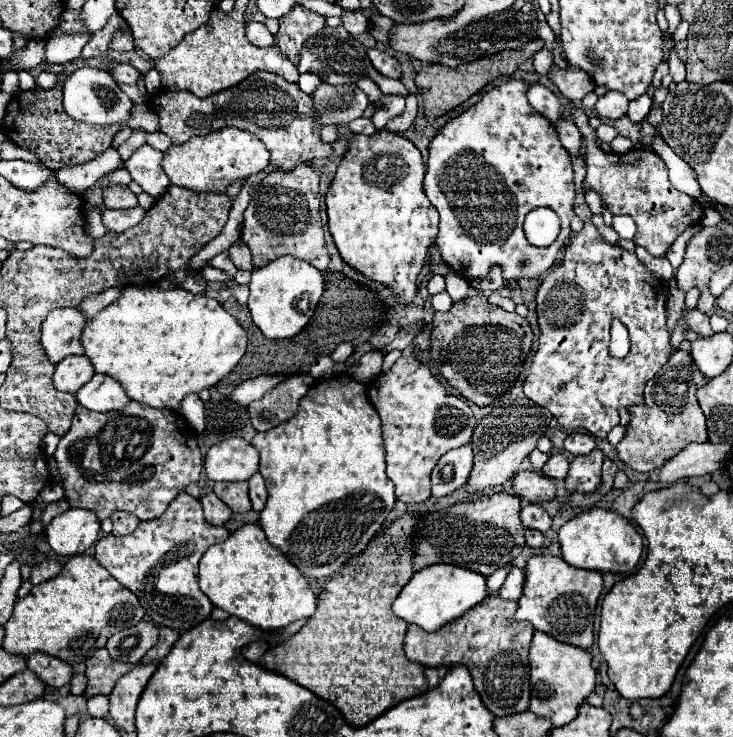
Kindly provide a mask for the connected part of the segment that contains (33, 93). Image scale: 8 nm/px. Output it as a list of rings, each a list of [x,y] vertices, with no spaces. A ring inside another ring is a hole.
[[[66,74],[58,76],[58,84],[52,90],[30,90],[30,92],[18,92],[8,104],[6,116],[2,120],[2,130],[16,146],[28,148],[34,154],[40,156],[40,162],[50,168],[58,170],[64,164],[86,164],[94,160],[98,154],[108,150],[112,146],[112,140],[120,128],[114,126],[92,126],[92,124],[80,124],[72,120],[64,108],[62,108],[62,84]]]

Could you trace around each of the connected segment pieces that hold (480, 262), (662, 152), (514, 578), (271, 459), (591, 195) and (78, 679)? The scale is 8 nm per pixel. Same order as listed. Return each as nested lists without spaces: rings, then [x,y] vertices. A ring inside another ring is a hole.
[[[508,80],[486,92],[478,104],[452,118],[430,142],[428,168],[424,176],[424,192],[440,214],[440,232],[436,246],[444,262],[466,280],[484,278],[492,266],[502,268],[508,282],[518,278],[538,278],[556,262],[566,238],[570,236],[570,220],[574,216],[574,170],[566,148],[558,140],[554,124],[540,116],[526,98],[528,84],[524,80]],[[538,206],[552,208],[562,220],[562,232],[554,244],[546,248],[532,246],[522,230],[526,214]]]
[[[656,136],[656,138],[654,138],[652,148],[658,152],[658,156],[660,156],[660,158],[664,160],[664,164],[668,166],[668,170],[670,170],[670,182],[672,182],[678,190],[686,192],[688,196],[692,196],[692,198],[702,198],[702,190],[700,190],[700,186],[698,186],[696,172],[694,172],[680,156],[676,156],[670,146],[666,146],[666,142],[662,140],[662,136]]]
[[[512,566],[498,594],[504,600],[518,600],[522,596],[522,588],[524,588],[524,568]]]
[[[348,374],[310,386],[300,400],[298,414],[268,432],[256,432],[252,446],[260,452],[260,474],[268,488],[268,502],[260,512],[260,528],[268,542],[280,548],[308,578],[324,578],[340,572],[352,556],[368,546],[394,508],[394,484],[384,472],[386,452],[380,416],[368,400],[366,386]]]
[[[586,188],[586,204],[590,206],[590,210],[594,214],[602,214],[602,204],[600,204],[600,194],[598,192],[592,192],[592,188]]]
[[[75,673],[70,682],[70,693],[76,694],[76,696],[82,696],[84,694],[88,682],[84,674]]]

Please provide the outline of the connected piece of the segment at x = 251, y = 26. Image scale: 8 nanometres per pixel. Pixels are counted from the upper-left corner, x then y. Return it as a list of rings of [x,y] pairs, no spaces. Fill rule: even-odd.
[[[256,20],[248,22],[246,36],[256,46],[272,46],[274,44],[274,36],[268,32],[268,28],[262,22],[256,22]]]

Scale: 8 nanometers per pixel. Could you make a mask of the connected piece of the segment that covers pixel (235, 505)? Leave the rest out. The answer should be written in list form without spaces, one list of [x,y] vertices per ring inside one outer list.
[[[216,482],[214,494],[228,504],[232,512],[248,512],[250,498],[248,498],[248,484],[246,482]]]

